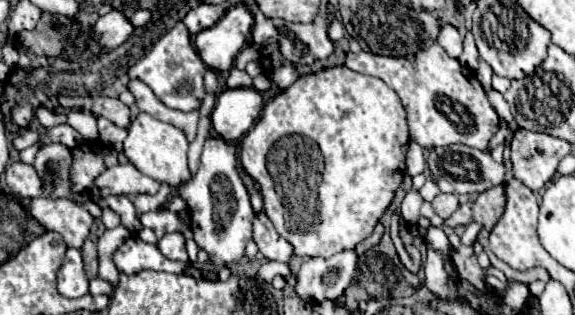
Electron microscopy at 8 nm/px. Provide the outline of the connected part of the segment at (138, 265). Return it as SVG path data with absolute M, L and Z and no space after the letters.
M131 235L121 247L117 247L111 259L115 267L125 275L133 275L145 269L183 273L183 269L187 267L187 263L177 263L167 259L155 245L143 243L137 235Z

